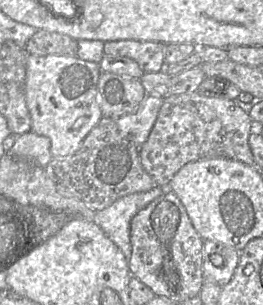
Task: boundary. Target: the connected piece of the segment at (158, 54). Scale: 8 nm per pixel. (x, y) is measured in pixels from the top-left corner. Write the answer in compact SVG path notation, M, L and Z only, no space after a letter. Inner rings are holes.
M117 40L104 43L104 54L108 56L122 56L130 58L138 63L144 73L160 72L165 68L166 44L153 41Z

